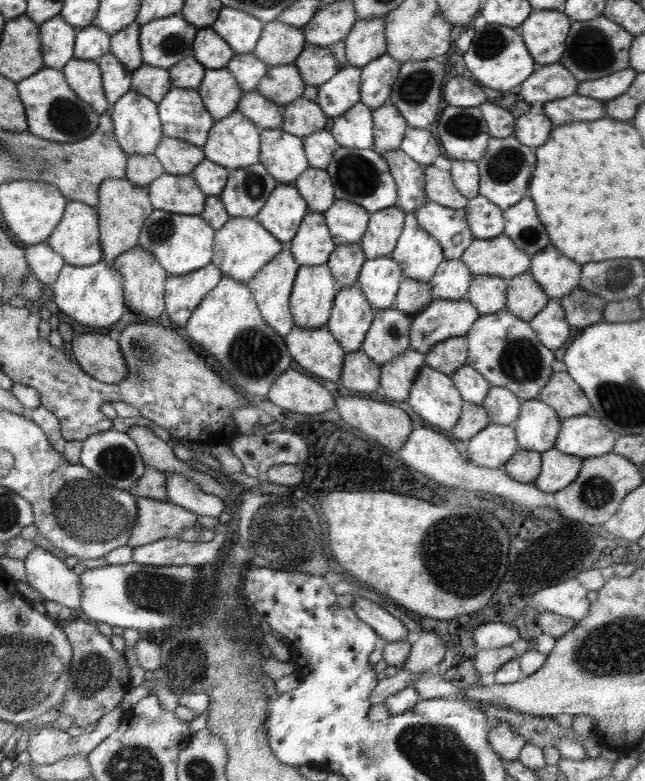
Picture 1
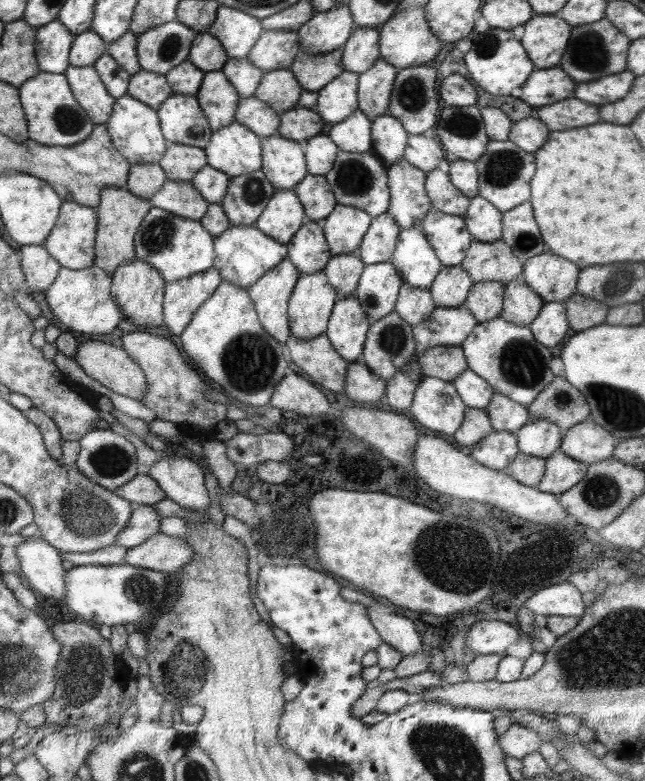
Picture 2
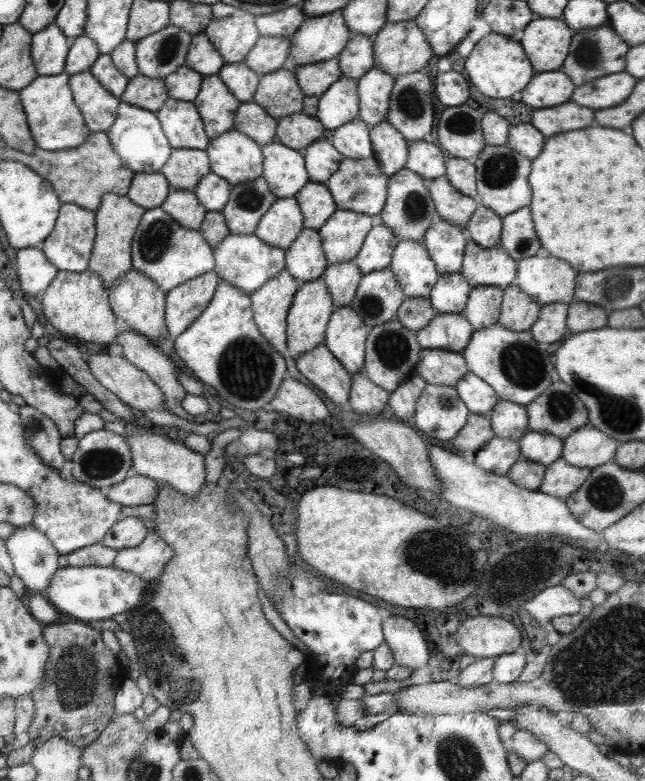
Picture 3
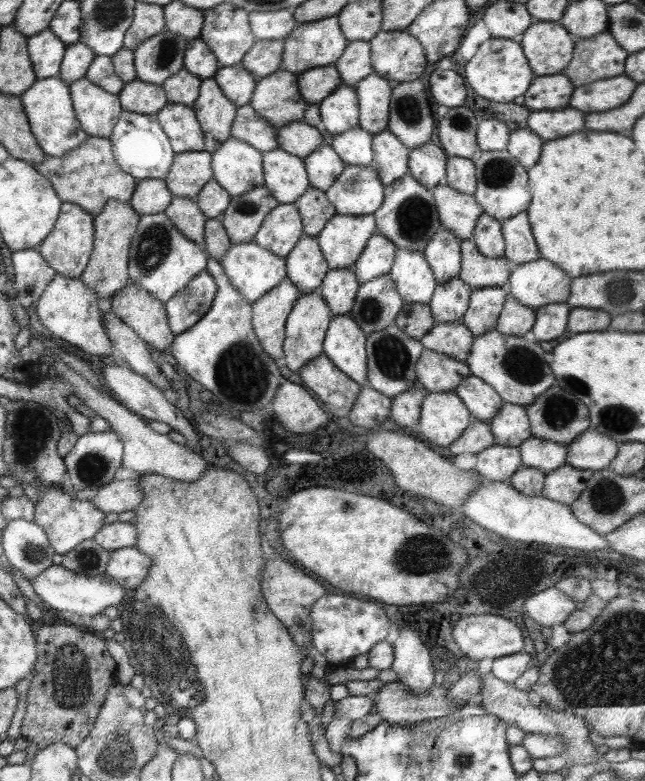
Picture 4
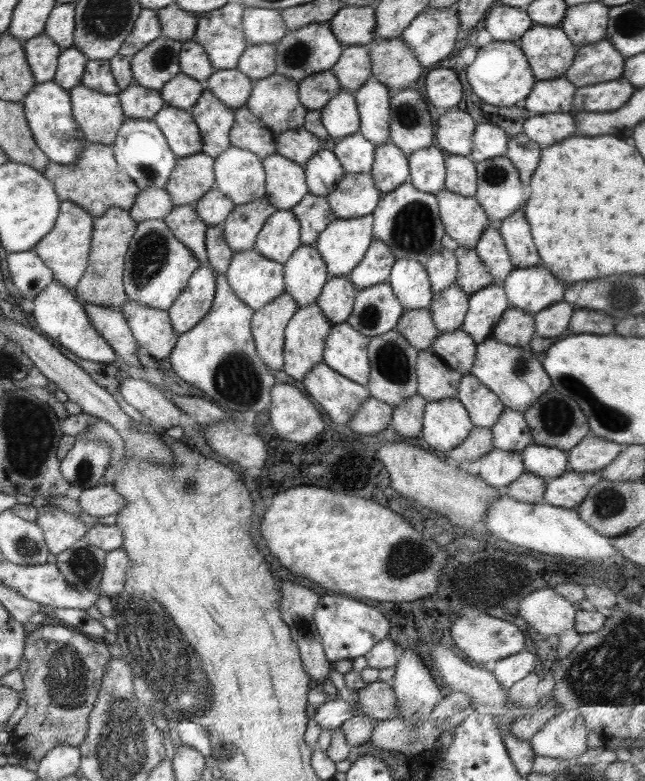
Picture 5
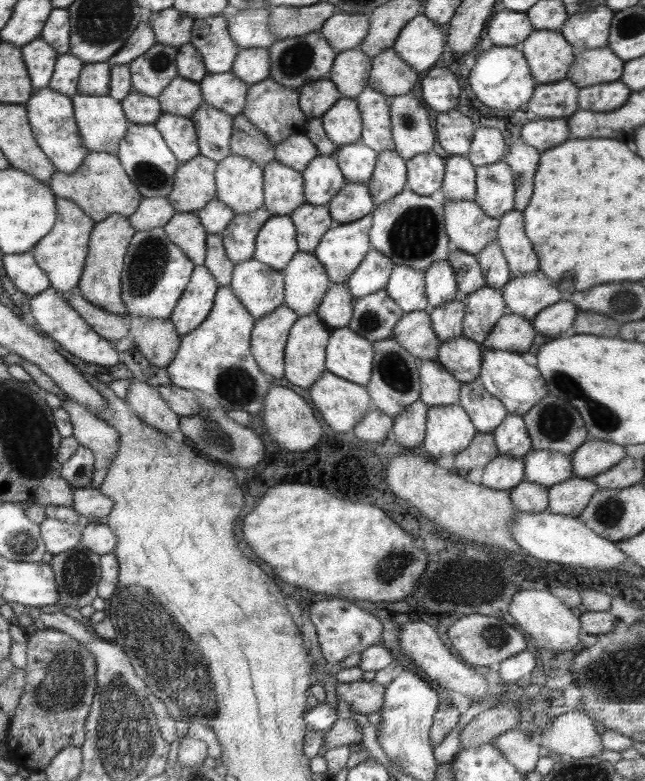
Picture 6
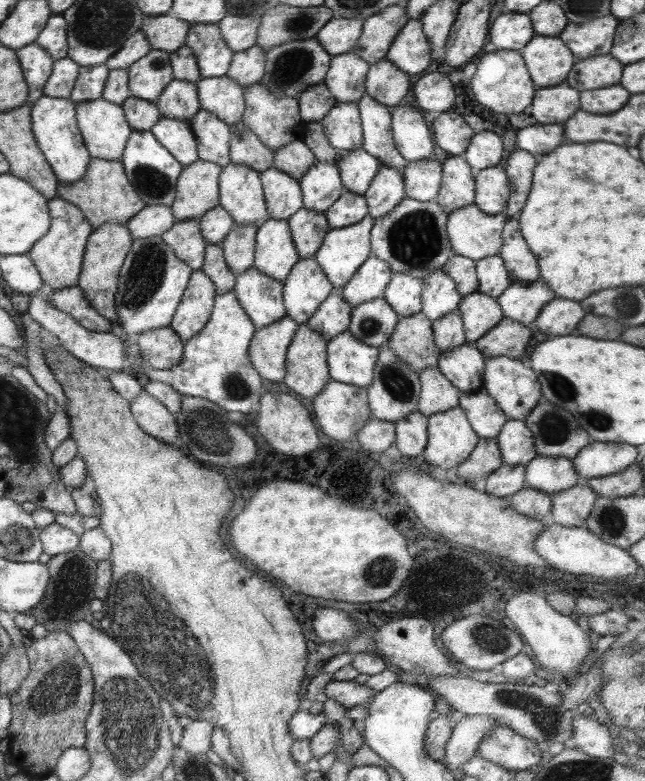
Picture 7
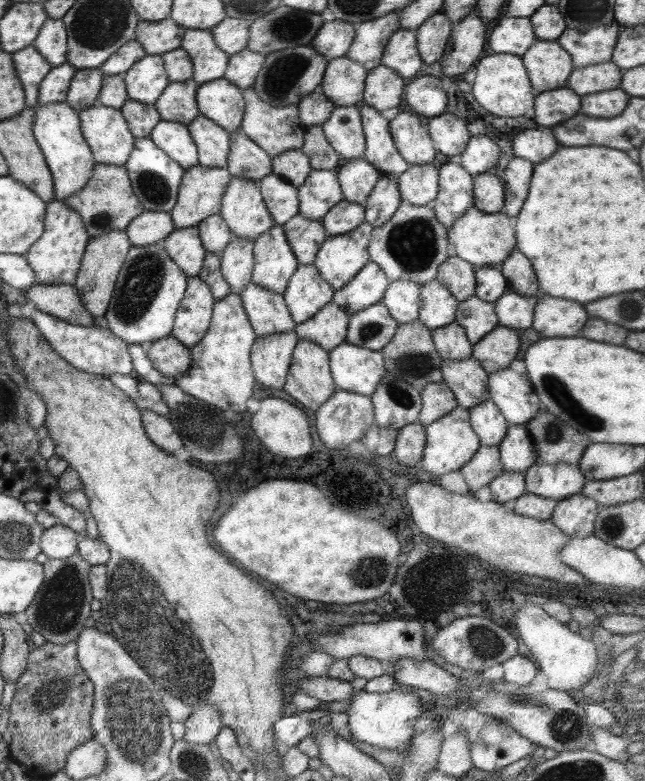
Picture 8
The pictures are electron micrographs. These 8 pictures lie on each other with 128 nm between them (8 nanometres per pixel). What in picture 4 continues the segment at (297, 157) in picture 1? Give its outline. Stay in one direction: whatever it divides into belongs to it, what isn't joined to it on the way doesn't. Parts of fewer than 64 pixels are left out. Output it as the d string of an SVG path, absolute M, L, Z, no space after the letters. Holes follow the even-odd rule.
M279 148L262 153L263 186L278 204L291 204L310 186L303 161Z

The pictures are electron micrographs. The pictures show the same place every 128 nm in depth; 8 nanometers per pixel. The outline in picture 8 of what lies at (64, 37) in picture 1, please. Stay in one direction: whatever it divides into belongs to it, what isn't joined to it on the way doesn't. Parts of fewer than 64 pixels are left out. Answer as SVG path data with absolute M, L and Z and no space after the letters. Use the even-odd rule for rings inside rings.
M28 46L12 53L12 61L15 63L16 76L24 87L25 102L31 108L35 108L39 96L40 83L48 74L49 63L44 59L35 46Z

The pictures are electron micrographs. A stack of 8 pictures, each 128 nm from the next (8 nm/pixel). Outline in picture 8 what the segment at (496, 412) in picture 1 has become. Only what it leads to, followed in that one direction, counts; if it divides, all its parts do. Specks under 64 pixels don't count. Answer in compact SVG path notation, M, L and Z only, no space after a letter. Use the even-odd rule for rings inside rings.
M509 425L498 445L499 459L505 472L522 473L537 462L530 435L523 425Z

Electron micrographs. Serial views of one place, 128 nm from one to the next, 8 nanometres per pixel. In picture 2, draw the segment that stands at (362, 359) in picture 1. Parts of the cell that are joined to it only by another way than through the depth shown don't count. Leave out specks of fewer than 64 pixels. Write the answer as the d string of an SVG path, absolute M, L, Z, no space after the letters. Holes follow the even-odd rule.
M361 361L348 363L344 386L347 398L365 402L369 406L374 402L377 404L378 401L383 400L385 385L386 382L371 373L365 363Z

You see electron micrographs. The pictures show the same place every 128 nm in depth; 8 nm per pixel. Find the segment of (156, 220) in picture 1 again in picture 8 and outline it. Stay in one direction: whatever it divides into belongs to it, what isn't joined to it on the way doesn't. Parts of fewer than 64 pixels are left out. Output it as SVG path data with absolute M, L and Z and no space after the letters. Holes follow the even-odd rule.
M161 243L142 247L131 245L119 269L119 274L117 274L117 281L115 281L109 306L107 306L105 314L103 314L107 322L107 328L117 338L125 341L127 345L133 343L148 345L153 341L158 341L169 335L172 329L175 311L186 289L186 277L185 273L167 256Z

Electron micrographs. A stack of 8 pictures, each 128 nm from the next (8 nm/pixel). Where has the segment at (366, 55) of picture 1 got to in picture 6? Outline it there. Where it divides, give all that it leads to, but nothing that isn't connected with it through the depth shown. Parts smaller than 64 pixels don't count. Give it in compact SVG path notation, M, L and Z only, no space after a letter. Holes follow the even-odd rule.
M358 48L336 53L327 78L345 98L355 99L368 84L370 58Z

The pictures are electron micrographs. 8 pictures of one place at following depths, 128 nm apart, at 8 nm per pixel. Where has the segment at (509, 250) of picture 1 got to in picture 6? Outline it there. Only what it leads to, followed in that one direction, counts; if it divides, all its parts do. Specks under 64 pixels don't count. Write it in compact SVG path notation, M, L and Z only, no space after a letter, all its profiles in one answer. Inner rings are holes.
M456 250L450 252L446 259L453 269L453 276L455 276L461 297L474 290L479 290L486 283L475 256Z

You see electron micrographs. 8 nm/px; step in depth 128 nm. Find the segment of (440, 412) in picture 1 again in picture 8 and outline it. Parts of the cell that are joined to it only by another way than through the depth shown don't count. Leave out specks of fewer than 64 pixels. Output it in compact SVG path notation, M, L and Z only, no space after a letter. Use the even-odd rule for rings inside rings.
M459 406L450 410L445 416L431 422L431 425L424 427L426 440L422 459L418 467L433 475L450 475L453 471L459 471L480 447L478 437L470 428L468 411Z

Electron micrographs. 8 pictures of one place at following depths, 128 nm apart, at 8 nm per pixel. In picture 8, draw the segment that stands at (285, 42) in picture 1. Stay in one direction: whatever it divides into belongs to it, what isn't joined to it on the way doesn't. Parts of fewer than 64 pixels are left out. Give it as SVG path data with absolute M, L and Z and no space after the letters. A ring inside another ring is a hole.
M245 48L228 57L222 77L240 90L252 88L265 56Z

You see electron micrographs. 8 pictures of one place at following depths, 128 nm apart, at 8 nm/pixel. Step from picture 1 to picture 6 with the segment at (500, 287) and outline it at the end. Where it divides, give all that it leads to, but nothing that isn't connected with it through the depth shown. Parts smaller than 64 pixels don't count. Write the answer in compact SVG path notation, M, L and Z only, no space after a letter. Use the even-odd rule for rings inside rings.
M483 286L479 290L474 290L461 298L464 303L462 336L480 345L487 338L487 334L493 328L497 319L507 311L501 291Z

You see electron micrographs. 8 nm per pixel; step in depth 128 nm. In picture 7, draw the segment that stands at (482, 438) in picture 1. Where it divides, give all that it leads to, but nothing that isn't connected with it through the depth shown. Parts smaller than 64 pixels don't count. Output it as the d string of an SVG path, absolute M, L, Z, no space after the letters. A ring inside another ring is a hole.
M502 464L486 477L485 483L485 493L509 498L525 486L524 466Z

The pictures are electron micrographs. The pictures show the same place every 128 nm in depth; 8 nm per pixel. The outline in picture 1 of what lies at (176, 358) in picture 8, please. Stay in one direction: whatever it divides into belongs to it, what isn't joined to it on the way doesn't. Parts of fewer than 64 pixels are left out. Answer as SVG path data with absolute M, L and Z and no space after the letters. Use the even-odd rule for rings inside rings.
M139 245L119 254L113 259L112 269L121 273L121 288L123 289L123 302L127 309L135 314L160 320L164 312L164 284L166 272L159 266L155 257Z

